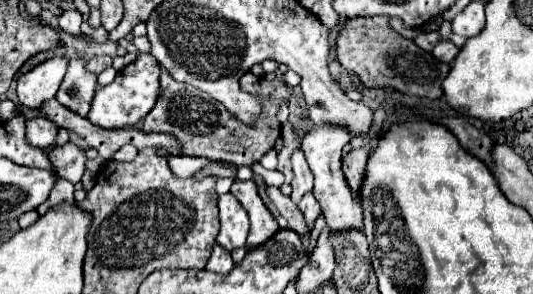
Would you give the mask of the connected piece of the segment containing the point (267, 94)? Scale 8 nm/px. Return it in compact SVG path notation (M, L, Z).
M161 68L161 94L157 98L155 108L145 116L141 130L145 134L165 132L165 134L175 136L183 156L205 156L209 160L229 160L237 166L255 164L263 158L265 152L269 152L275 146L277 138L281 136L281 124L277 120L277 108L279 108L281 100L289 98L289 88L281 80L267 82L265 78L259 78L251 72L247 72L239 80L239 84L245 92L261 98L263 110L261 110L255 126L239 122L237 118L231 116L231 112L221 102L213 100L209 94L205 94L193 86L175 82L171 78L171 74L165 68Z

